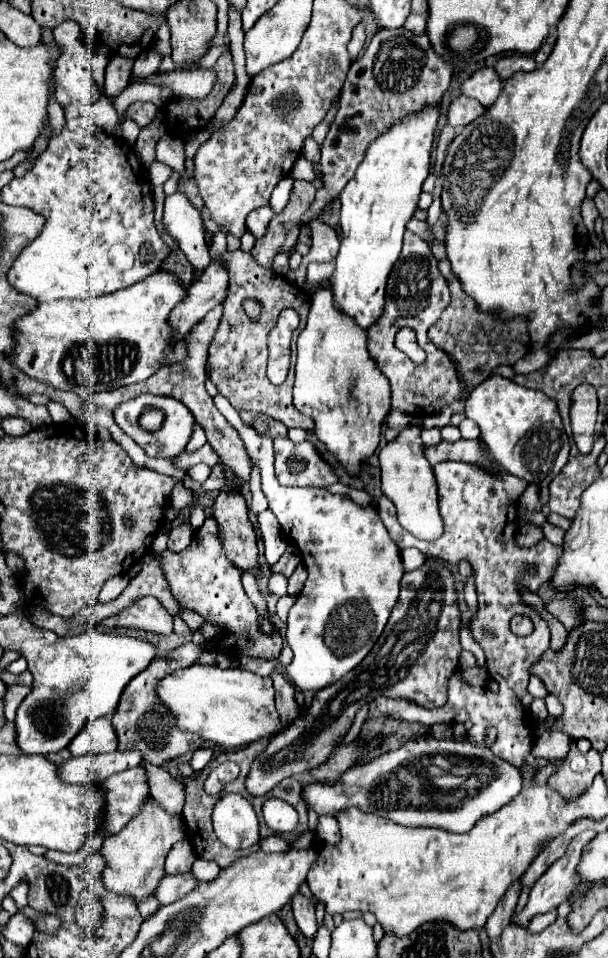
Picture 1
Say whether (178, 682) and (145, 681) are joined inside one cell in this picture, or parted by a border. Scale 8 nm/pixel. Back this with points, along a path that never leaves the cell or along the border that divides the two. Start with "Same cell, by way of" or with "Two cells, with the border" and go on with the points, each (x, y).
Two cells, with the border (189, 666), (176, 670), (173, 674), (168, 674), (168, 676), (164, 676), (160, 681), (157, 681), (155, 693), (160, 701)

